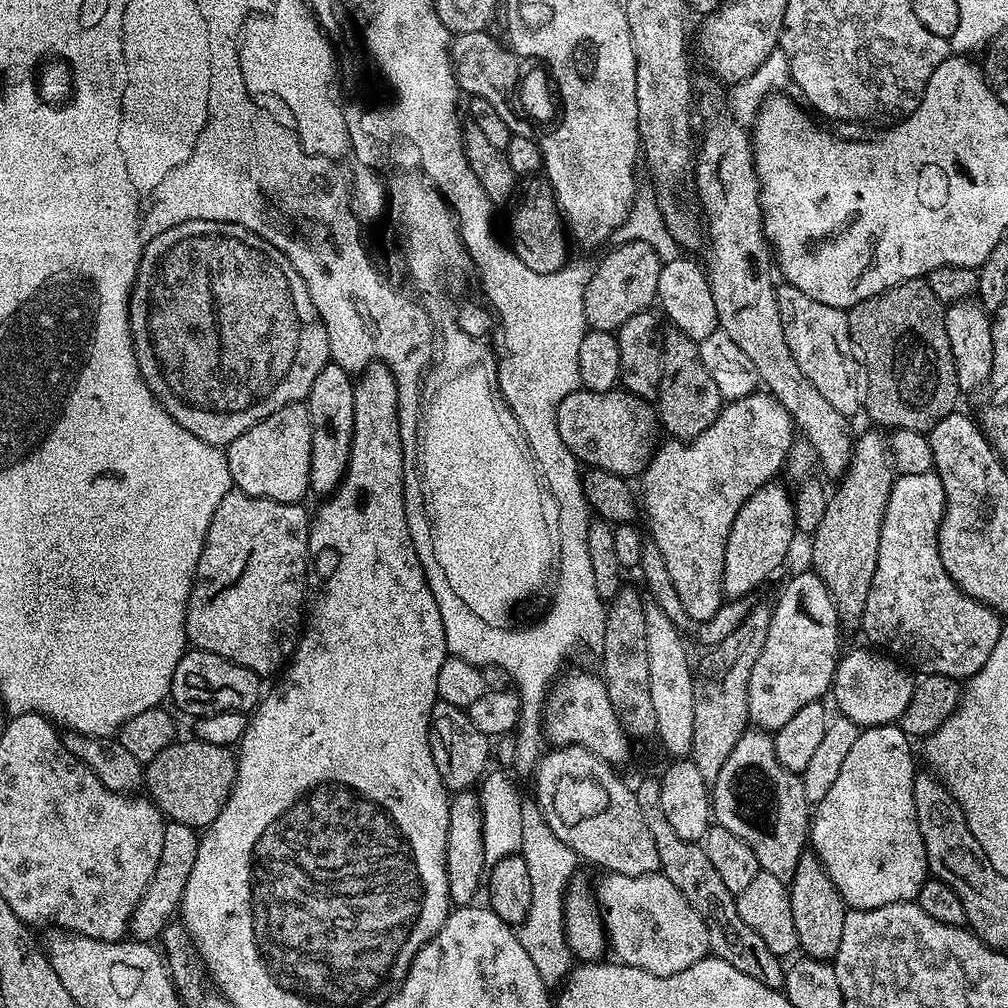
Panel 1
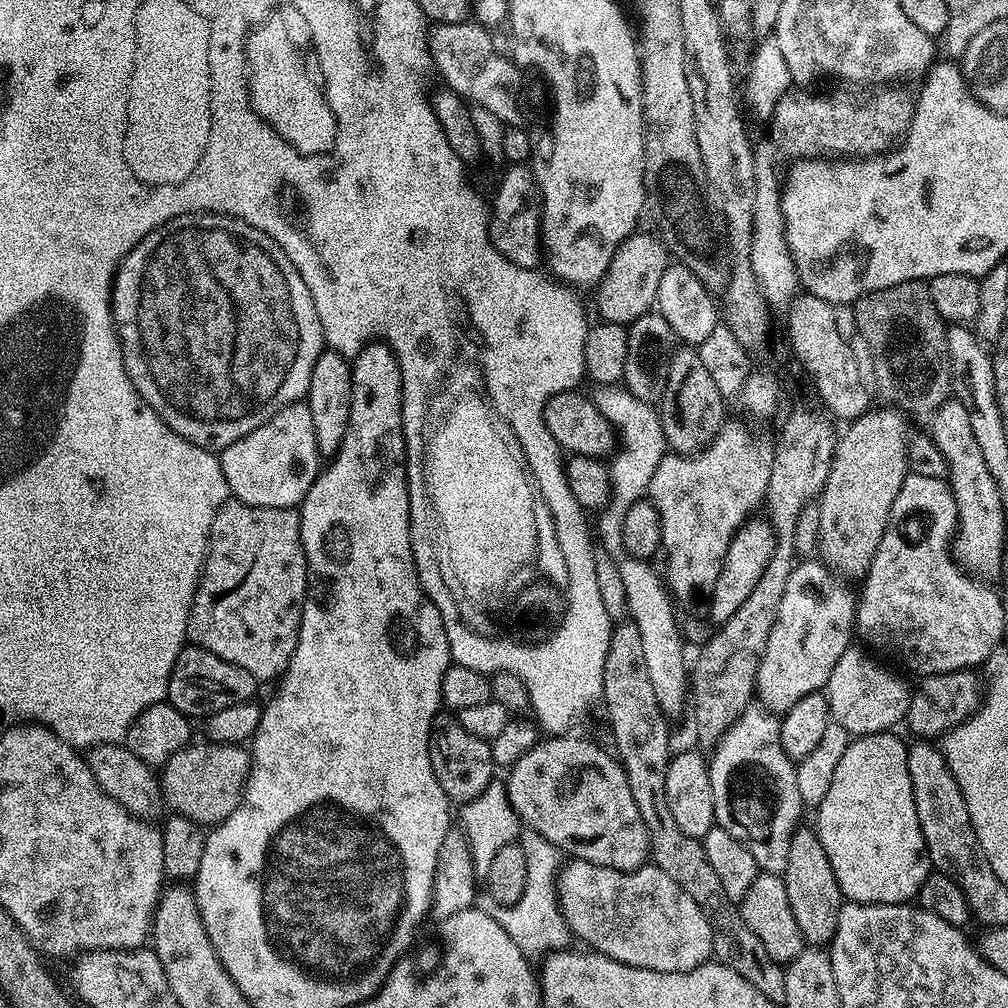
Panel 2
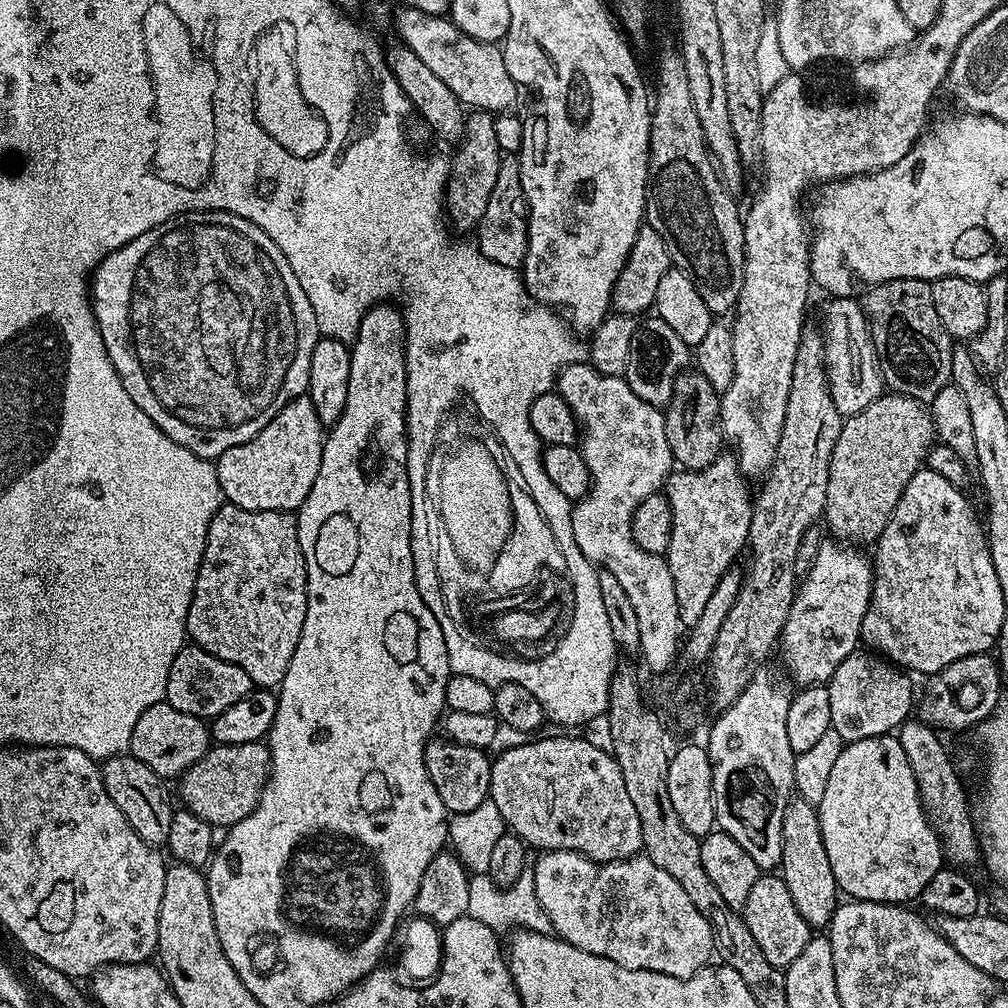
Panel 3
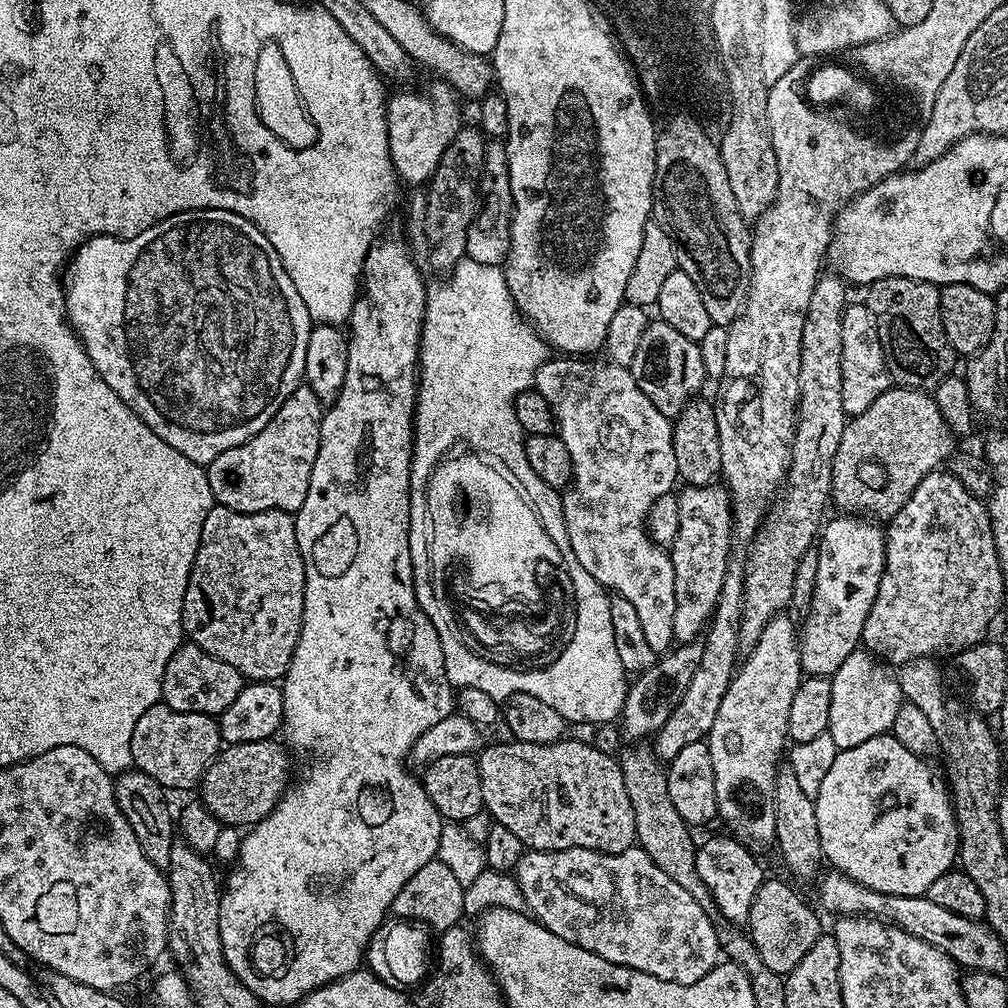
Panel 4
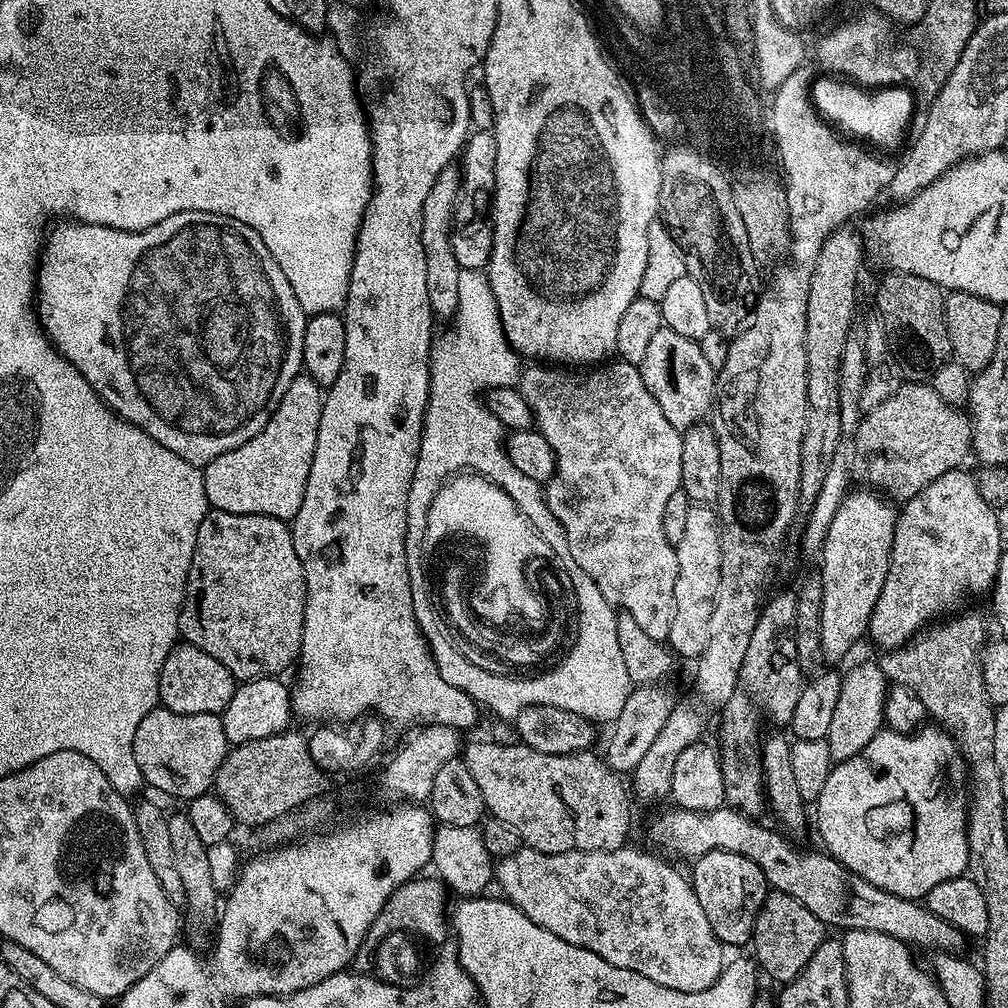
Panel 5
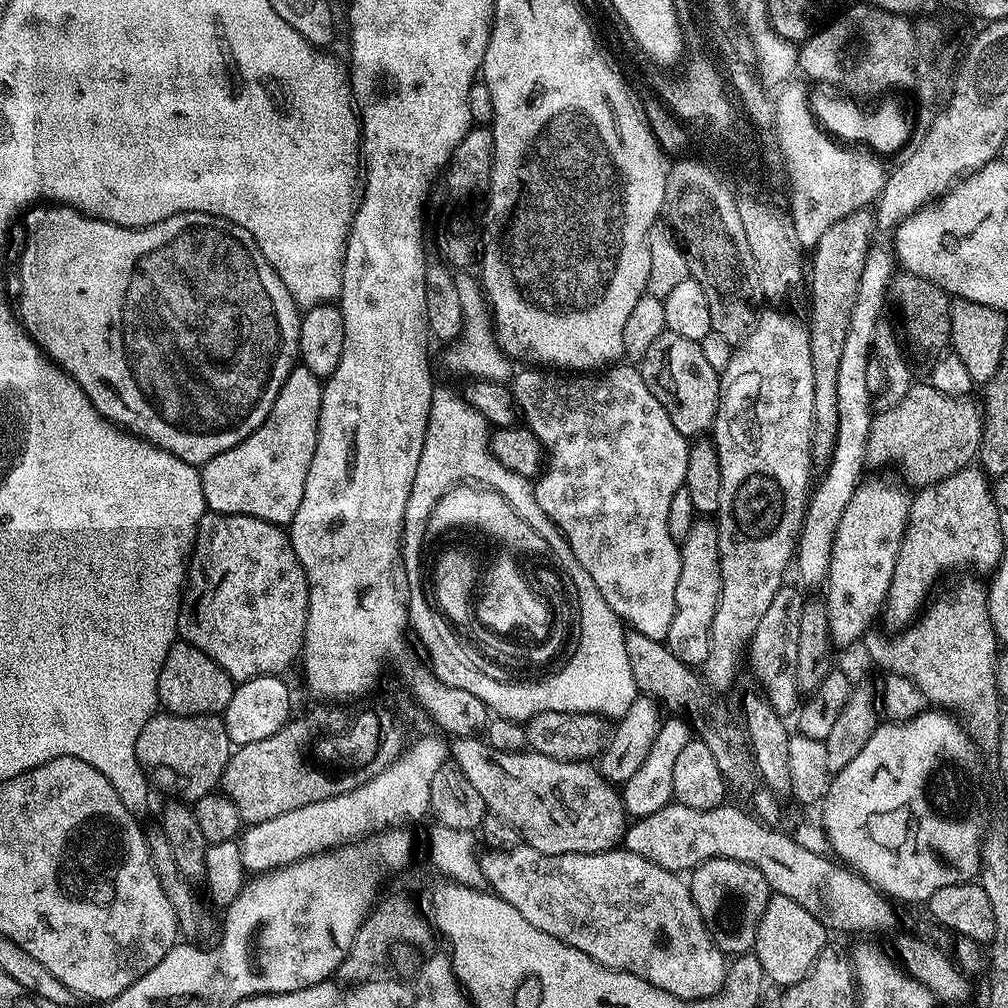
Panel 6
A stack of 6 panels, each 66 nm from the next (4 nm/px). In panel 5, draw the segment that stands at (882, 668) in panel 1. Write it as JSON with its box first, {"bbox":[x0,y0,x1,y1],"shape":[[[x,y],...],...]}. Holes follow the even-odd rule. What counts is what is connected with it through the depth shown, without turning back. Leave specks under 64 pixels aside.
{"bbox":[827,663,890,762],"shape":[[[879,663],[856,664],[842,676],[842,690],[838,694],[838,706],[834,706],[834,718],[830,718],[827,742],[833,762],[854,758],[882,731],[884,724],[884,699],[888,696],[890,681],[881,670]]]}

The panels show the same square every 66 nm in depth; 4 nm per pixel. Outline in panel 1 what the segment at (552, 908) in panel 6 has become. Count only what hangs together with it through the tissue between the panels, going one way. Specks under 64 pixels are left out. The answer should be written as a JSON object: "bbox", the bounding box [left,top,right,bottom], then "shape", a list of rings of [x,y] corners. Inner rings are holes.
{"bbox":[594,874,709,976],"shape":[[[662,874],[645,876],[601,875],[594,888],[600,919],[608,937],[608,948],[621,964],[629,964],[650,974],[669,976],[690,970],[694,962],[709,955],[708,931],[694,906],[682,898],[682,890]]]}

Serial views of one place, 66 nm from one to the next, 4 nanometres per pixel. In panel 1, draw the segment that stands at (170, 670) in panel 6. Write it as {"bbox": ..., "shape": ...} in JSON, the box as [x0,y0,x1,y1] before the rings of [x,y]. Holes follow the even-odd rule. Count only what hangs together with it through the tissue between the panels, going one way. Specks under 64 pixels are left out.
{"bbox":[171,651,262,713],"shape":[[[185,651],[178,662],[172,679],[171,703],[184,708],[187,704],[209,704],[209,709],[218,712],[251,713],[262,699],[261,677],[254,670],[230,662],[213,652]]]}

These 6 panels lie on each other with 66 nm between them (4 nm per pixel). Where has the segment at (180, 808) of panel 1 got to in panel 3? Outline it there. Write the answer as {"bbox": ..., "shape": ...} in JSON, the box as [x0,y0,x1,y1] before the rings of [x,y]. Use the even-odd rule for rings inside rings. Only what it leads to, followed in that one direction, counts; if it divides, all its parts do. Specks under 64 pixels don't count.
{"bbox":[178,741,271,828],"shape":[[[263,741],[216,744],[183,773],[178,784],[187,811],[197,814],[214,828],[229,828],[256,809],[270,775],[271,756]]]}

